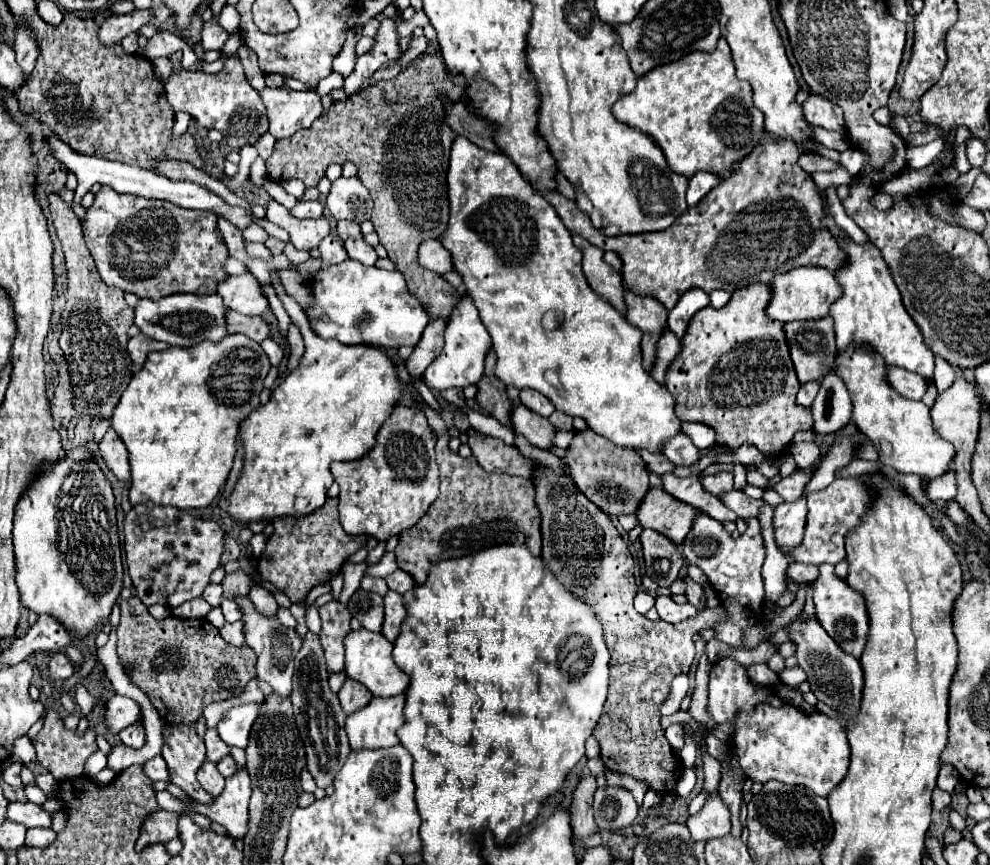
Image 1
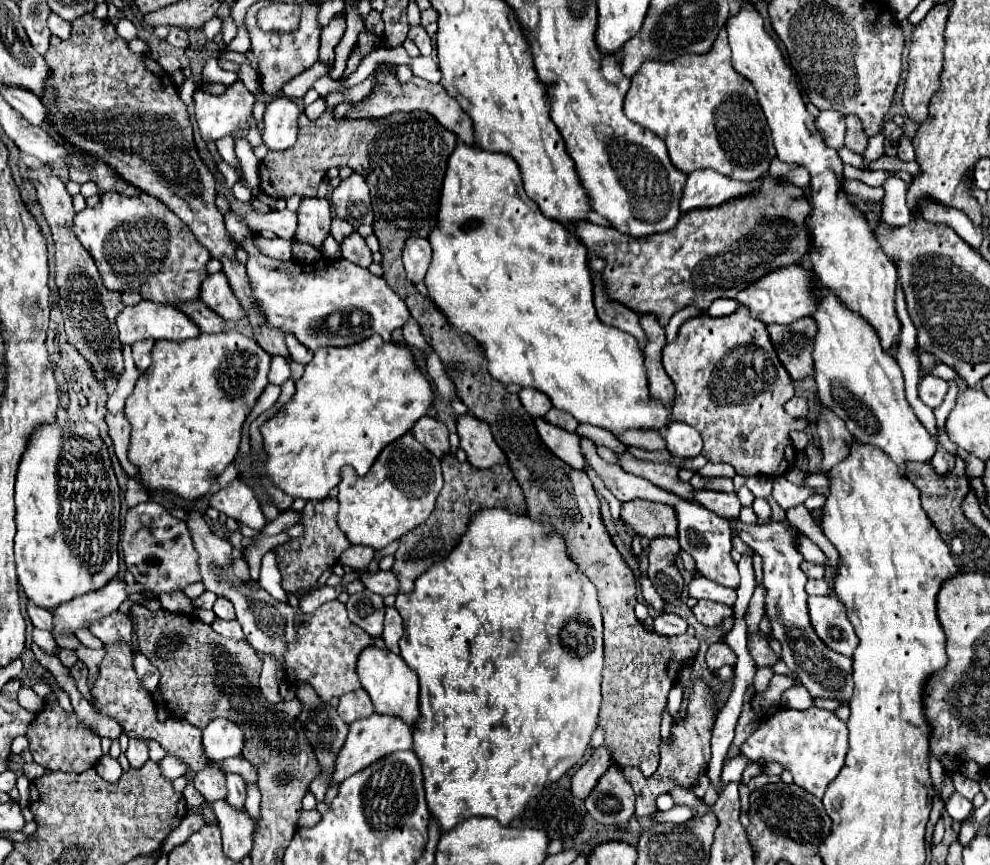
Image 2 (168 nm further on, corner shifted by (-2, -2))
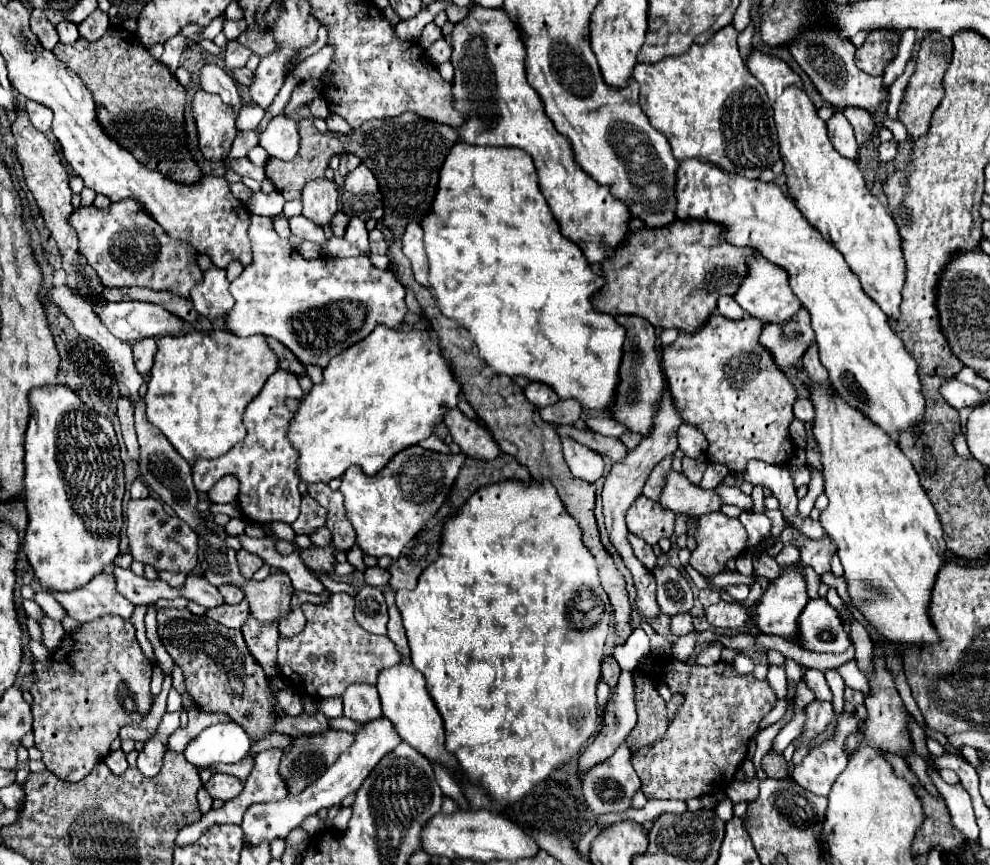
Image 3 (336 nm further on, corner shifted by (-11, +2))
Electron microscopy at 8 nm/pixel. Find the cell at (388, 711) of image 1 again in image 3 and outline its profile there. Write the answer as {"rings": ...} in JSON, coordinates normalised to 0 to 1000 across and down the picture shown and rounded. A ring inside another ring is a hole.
{"rings":[[[389,829],[381,834],[373,834],[373,838],[367,838],[365,845],[361,845],[361,857],[312,910],[308,910],[306,917],[302,919],[292,919],[286,926],[274,926],[274,928],[260,928],[254,931],[243,949],[245,958],[245,975],[247,977],[262,977],[264,972],[274,975],[276,970],[288,970],[298,956],[304,956],[306,947],[312,942],[320,942],[324,935],[332,935],[336,931],[344,931],[344,926],[353,919],[359,917],[369,898],[377,891],[377,887],[401,861],[405,859],[405,852],[401,852],[397,838]]]}

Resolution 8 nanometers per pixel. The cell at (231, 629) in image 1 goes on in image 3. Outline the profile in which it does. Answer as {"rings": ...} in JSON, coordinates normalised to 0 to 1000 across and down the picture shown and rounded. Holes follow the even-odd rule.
{"rings":[[[245,692],[239,699],[223,699],[223,702],[211,704],[207,711],[231,727],[243,727],[243,723],[247,720],[247,709],[252,709],[252,697]]]}

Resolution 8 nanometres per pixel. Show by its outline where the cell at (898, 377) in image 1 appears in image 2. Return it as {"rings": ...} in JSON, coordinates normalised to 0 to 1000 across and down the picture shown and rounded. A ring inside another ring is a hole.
{"rings":[[[933,434],[929,436],[929,443],[927,443],[927,459],[941,473],[945,473],[954,457],[958,452],[958,443],[949,436],[941,436],[941,434]]]}

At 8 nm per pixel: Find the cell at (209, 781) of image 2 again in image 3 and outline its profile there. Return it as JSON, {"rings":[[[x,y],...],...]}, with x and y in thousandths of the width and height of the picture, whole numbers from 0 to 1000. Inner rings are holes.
{"rings":[[[217,894],[205,910],[209,912],[209,917],[215,924],[223,924],[223,926],[231,926],[231,924],[239,921],[245,912],[245,908],[239,898],[227,896],[227,894]]]}

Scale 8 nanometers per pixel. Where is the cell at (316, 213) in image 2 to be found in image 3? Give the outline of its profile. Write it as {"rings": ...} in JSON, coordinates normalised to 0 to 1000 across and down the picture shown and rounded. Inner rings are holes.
{"rings":[[[316,207],[306,216],[306,251],[330,260],[340,246],[340,214],[334,207]]]}

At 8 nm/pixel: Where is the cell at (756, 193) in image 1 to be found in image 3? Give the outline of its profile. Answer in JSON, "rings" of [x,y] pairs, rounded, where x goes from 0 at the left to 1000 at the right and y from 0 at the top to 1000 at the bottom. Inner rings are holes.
{"rings":[[[684,253],[680,260],[668,265],[649,262],[635,272],[627,286],[623,286],[615,299],[607,304],[611,329],[607,339],[599,343],[599,357],[613,362],[613,364],[643,364],[654,369],[664,380],[684,380],[692,385],[704,383],[714,366],[724,355],[724,346],[728,341],[744,339],[748,325],[755,316],[755,302],[763,297],[765,290],[757,286],[742,286],[732,281],[728,274],[728,262],[720,260],[718,255],[704,255],[704,253]]]}

